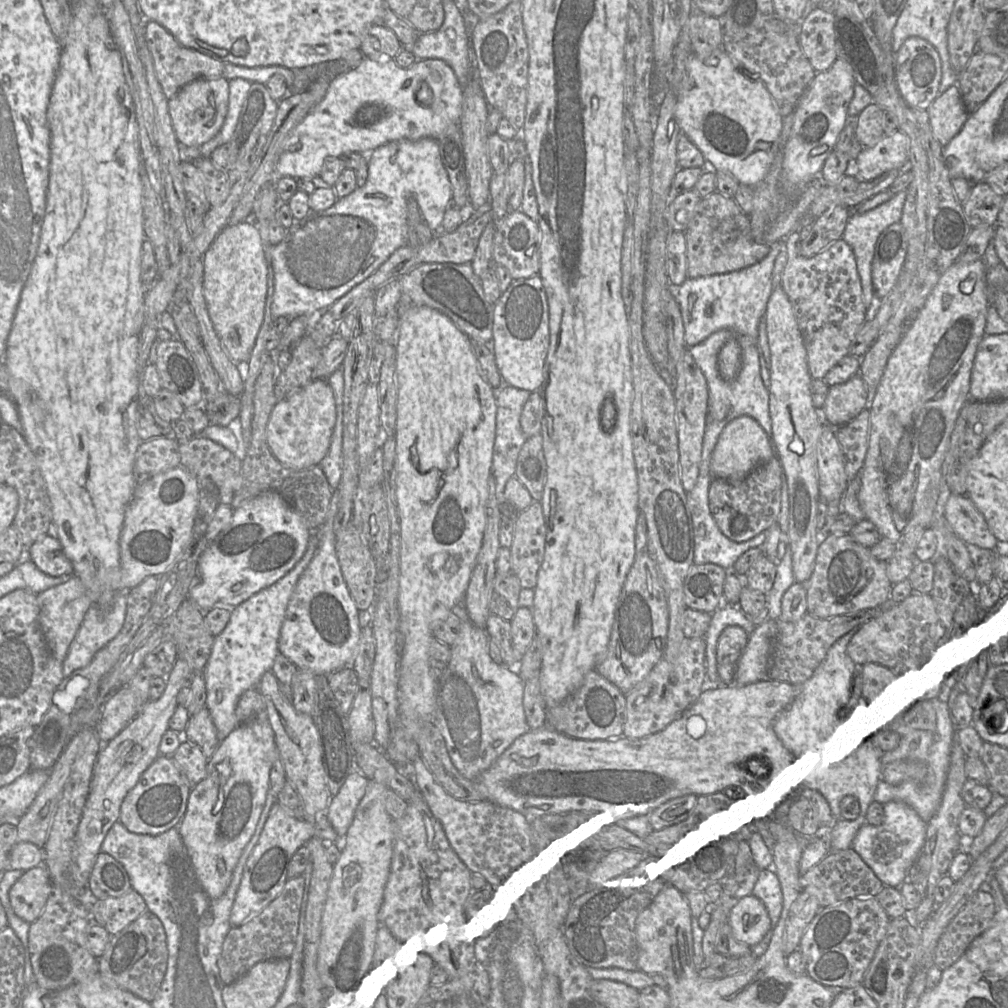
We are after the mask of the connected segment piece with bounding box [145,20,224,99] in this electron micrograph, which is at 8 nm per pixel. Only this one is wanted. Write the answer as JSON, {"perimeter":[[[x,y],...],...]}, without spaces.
{"perimeter":[[[146,20],[145,37],[153,59],[156,77],[167,99],[172,98],[183,86],[195,79],[223,77],[224,63],[222,61],[182,45],[156,21]]]}

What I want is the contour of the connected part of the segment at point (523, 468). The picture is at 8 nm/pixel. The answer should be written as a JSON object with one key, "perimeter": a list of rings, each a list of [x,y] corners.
{"perimeter":[[[542,434],[526,439],[516,464],[515,477],[526,487],[534,501],[540,502],[546,482],[547,464]]]}

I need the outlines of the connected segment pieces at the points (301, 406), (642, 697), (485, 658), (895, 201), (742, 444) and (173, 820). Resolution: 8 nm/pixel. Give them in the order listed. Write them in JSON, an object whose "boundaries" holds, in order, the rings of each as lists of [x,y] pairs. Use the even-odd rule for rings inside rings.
{"boundaries":[[[[315,379],[277,401],[266,427],[267,443],[282,465],[293,470],[303,470],[318,465],[326,456],[335,423],[333,390],[327,379]]],[[[704,637],[686,638],[678,657],[668,662],[662,658],[645,679],[626,694],[626,721],[623,736],[641,739],[664,730],[701,695],[706,676],[706,641]]],[[[464,602],[452,608],[460,621],[459,634],[450,646],[451,657],[447,667],[437,672],[437,709],[435,721],[446,742],[450,758],[457,770],[468,780],[475,781],[520,736],[530,731],[524,708],[524,681],[505,664],[497,664],[489,653],[486,628],[475,626],[470,620]]],[[[906,190],[894,195],[890,200],[865,213],[852,211],[847,221],[842,239],[852,248],[856,259],[858,274],[862,286],[863,303],[868,310],[874,310],[876,305],[872,284],[872,260],[876,242],[880,234],[890,225],[900,221],[906,199]]],[[[743,415],[730,421],[722,430],[712,452],[710,473],[713,478],[725,479],[731,483],[742,481],[756,466],[768,461],[774,455],[767,435],[759,423]]],[[[160,754],[127,793],[121,804],[119,821],[132,833],[164,833],[179,825],[186,812],[191,789],[173,758]]]]}

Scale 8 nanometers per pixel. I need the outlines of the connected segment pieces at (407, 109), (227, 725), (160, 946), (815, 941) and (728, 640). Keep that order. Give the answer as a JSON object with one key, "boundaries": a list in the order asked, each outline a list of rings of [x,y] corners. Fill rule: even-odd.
{"boundaries":[[[[364,57],[357,67],[334,78],[321,102],[290,132],[276,164],[277,179],[281,176],[316,178],[327,158],[341,157],[351,152],[369,154],[395,140],[417,141],[426,137],[437,140],[450,125],[459,124],[462,102],[462,86],[453,69],[441,59],[418,59],[411,67],[401,68],[394,59],[372,60]],[[422,83],[426,83],[431,90],[429,103],[420,102],[416,97]]],[[[311,532],[307,549],[297,564],[277,582],[232,608],[227,626],[214,638],[210,657],[202,672],[206,684],[206,707],[220,742],[238,726],[235,710],[241,695],[259,686],[262,676],[272,670],[279,654],[278,641],[288,602],[317,550],[318,535]]],[[[148,909],[118,934],[111,936],[104,954],[99,958],[99,974],[109,985],[133,993],[135,996],[152,1003],[165,978],[168,965],[166,933],[159,918]]],[[[876,897],[847,898],[820,908],[798,947],[806,960],[806,973],[828,987],[851,988],[862,984],[865,971],[886,934],[889,920]]],[[[729,626],[721,633],[717,646],[717,671],[722,685],[734,683],[738,660],[743,653],[748,634],[739,626]]]]}

